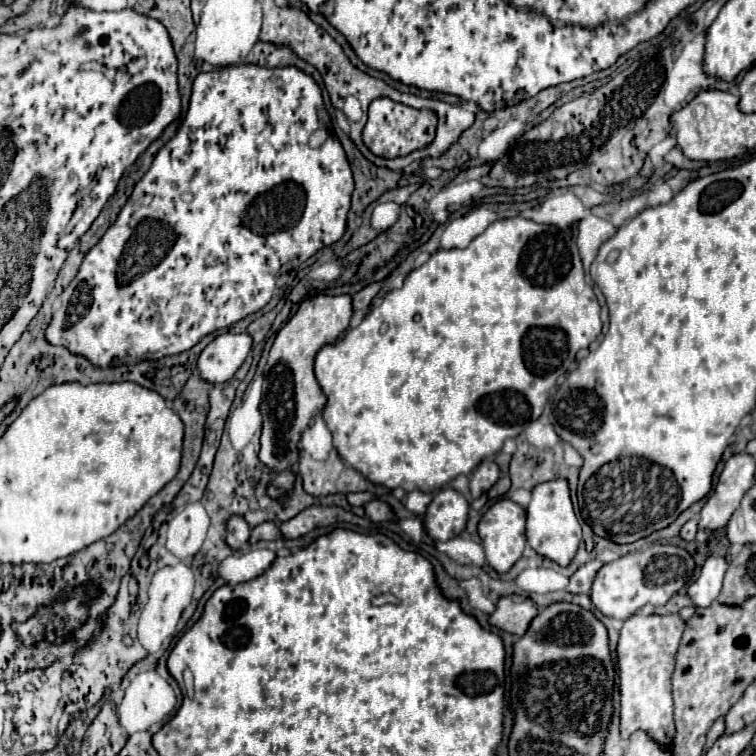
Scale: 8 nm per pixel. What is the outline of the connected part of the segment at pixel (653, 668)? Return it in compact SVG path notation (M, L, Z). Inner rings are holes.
M633 614L625 620L617 642L619 664L619 728L621 736L629 738L637 728L645 730L661 746L671 746L673 726L673 700L671 700L671 672L675 666L675 652L683 634L685 622L679 614Z

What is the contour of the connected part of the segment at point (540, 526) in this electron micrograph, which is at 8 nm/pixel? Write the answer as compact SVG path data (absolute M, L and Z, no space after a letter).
M565 478L541 482L533 488L533 498L527 506L527 542L537 554L557 562L559 566L567 566L573 560L581 542L581 524L575 516L569 496L569 482Z

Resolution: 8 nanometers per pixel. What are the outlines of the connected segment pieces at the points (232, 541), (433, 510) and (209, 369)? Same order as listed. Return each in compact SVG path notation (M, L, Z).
M231 516L227 520L227 544L233 550L239 550L249 540L249 526L241 516Z
M445 486L433 496L425 512L425 530L433 540L449 540L465 528L467 512L469 502L465 496L451 486Z
M219 334L197 358L197 370L209 384L223 384L233 378L237 368L251 352L249 334Z

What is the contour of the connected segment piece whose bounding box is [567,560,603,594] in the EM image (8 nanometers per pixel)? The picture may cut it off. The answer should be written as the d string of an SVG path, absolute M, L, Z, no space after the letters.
M591 560L589 564L577 568L577 572L569 578L569 584L567 584L567 590L571 594L589 594L591 590L591 582L597 574L597 570L603 566L603 562L599 560Z

